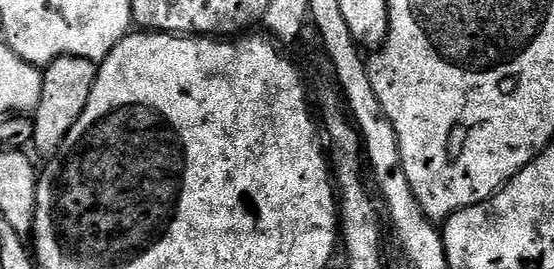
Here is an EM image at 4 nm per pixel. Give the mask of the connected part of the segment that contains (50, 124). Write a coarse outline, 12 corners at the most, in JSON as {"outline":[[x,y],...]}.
{"outline":[[92,59],[44,68],[32,146],[56,156],[97,80]]}

